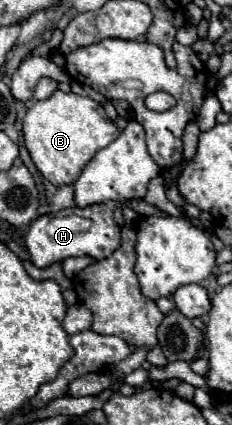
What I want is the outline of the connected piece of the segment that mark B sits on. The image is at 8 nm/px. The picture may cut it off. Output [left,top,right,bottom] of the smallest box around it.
[22,89,120,187]

